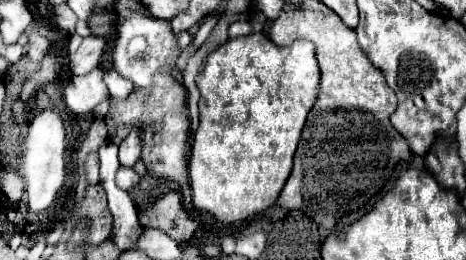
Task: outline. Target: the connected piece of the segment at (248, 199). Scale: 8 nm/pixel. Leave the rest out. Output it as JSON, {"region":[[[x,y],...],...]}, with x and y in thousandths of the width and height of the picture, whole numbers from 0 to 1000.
{"region":[[[567,131],[494,146],[446,215],[421,323],[433,362],[429,485],[403,623],[416,792],[455,823],[476,862],[506,862],[549,823],[575,823],[622,677],[657,446],[687,354],[687,262],[674,215],[674,169],[635,154],[622,185],[597,185]]]}

